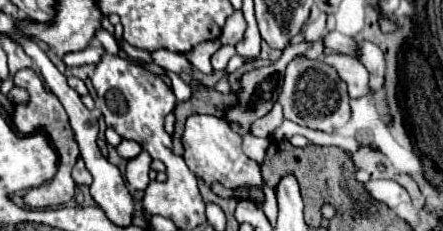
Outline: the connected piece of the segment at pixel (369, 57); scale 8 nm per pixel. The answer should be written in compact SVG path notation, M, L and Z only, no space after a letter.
M361 41L357 43L357 47L359 47L357 59L369 71L369 89L375 93L381 89L381 83L383 83L383 73L385 73L383 53L375 43L369 43L369 41Z

